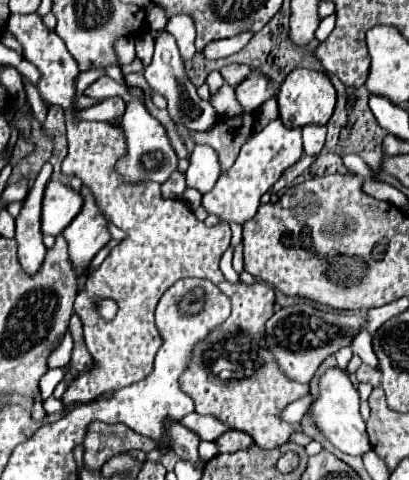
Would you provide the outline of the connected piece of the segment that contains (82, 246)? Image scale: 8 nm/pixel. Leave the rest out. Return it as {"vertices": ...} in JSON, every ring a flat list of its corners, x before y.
{"vertices":[[85,187,81,189,81,195,83,195,83,207,77,219,73,219,73,223,69,223,69,227,65,227,61,235,69,243,69,259,77,273,79,291,85,291,85,279,89,273,87,265,111,237,107,233,107,221,99,213,93,195]]}

